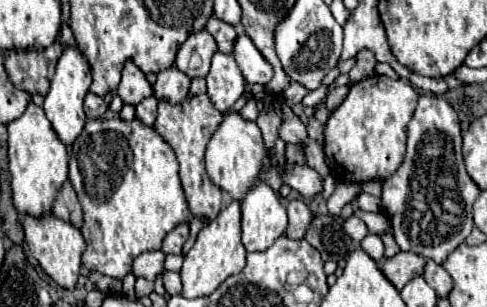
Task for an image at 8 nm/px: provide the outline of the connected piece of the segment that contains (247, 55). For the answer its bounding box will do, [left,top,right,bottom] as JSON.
[231,32,273,86]

